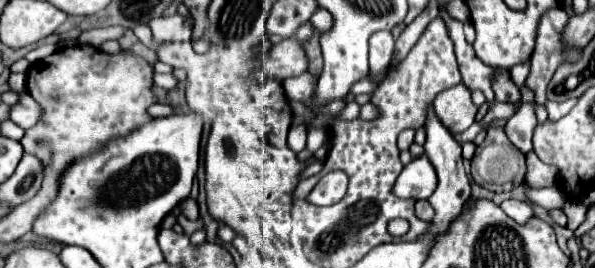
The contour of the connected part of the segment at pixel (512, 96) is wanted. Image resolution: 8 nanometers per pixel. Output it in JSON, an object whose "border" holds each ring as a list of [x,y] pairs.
{"border":[[[499,70],[499,74],[495,76],[495,82],[493,82],[493,90],[495,90],[497,102],[513,102],[515,106],[521,106],[521,92],[511,82],[507,70]]]}

